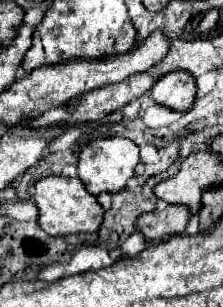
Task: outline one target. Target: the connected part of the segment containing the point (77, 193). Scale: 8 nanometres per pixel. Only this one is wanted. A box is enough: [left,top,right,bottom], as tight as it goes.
[33,176,105,236]

